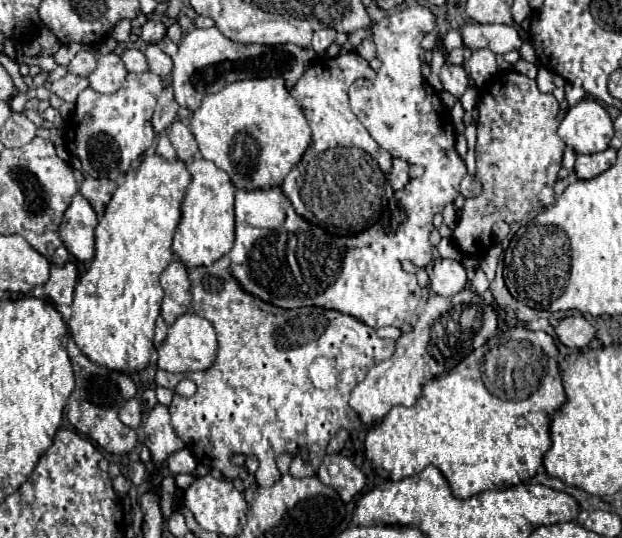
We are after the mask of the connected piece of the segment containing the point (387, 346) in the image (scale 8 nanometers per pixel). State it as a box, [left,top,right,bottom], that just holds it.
[169,257,395,487]

